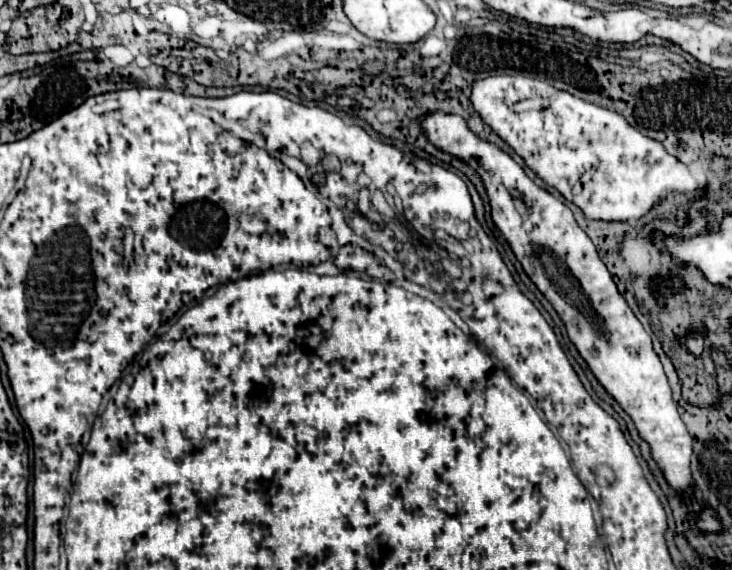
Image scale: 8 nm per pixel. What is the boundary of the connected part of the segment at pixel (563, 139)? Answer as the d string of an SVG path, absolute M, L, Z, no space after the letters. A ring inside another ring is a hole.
M488 76L472 84L470 102L480 118L508 144L514 152L548 184L554 186L564 198L580 206L586 218L594 220L636 220L658 202L658 198L670 190L684 192L700 188L692 182L688 168L670 156L656 140L642 136L636 128L606 108L588 104L568 92L562 92L538 78L520 76Z

